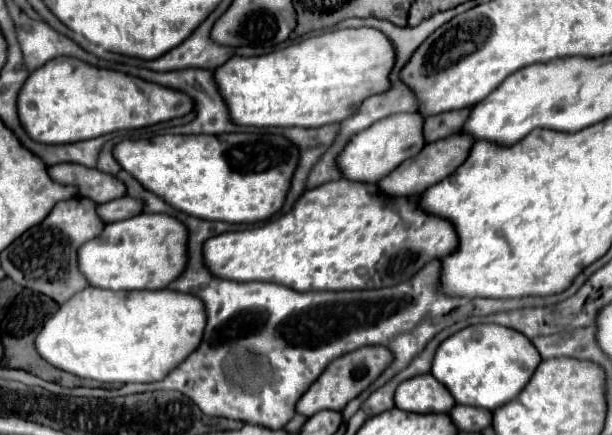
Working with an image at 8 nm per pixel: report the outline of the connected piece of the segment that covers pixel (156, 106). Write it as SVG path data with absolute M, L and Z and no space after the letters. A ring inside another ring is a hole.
M55 58L29 74L17 96L17 114L31 140L69 144L117 130L133 130L167 122L191 112L189 96L141 78L89 66L77 58Z

